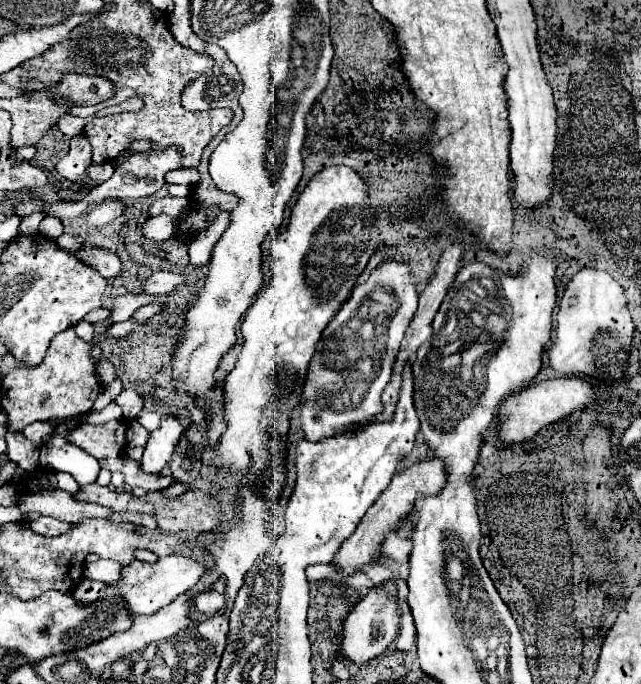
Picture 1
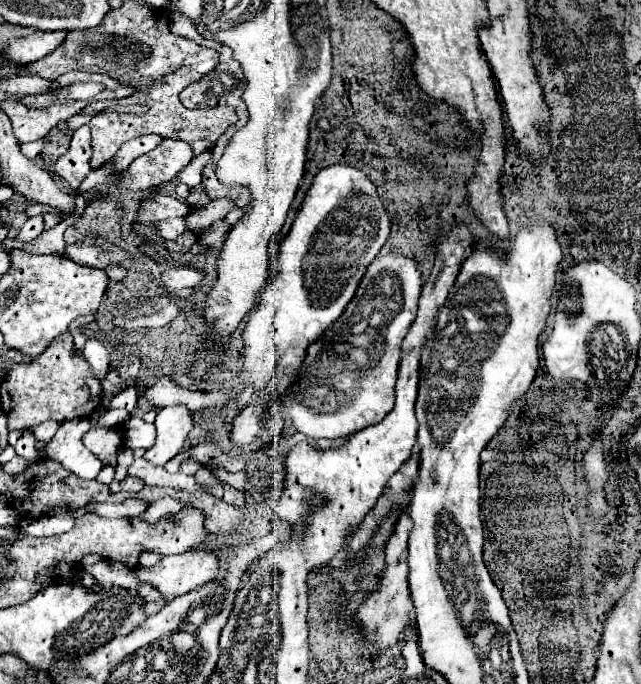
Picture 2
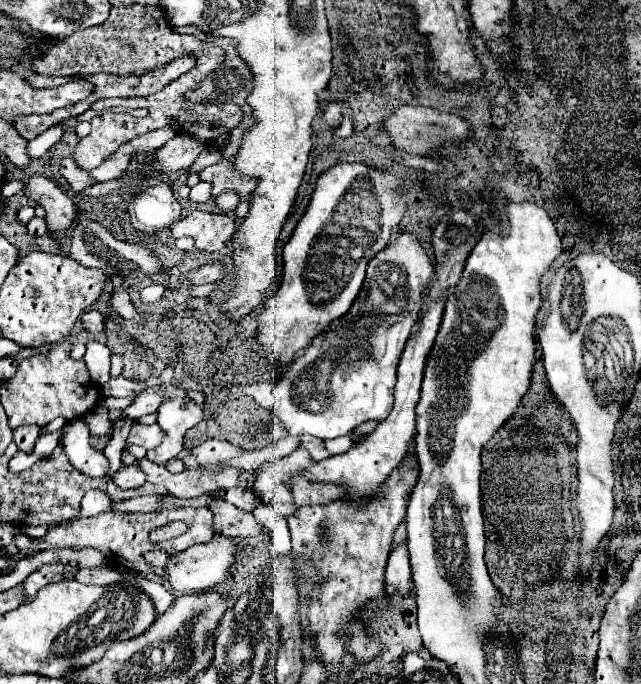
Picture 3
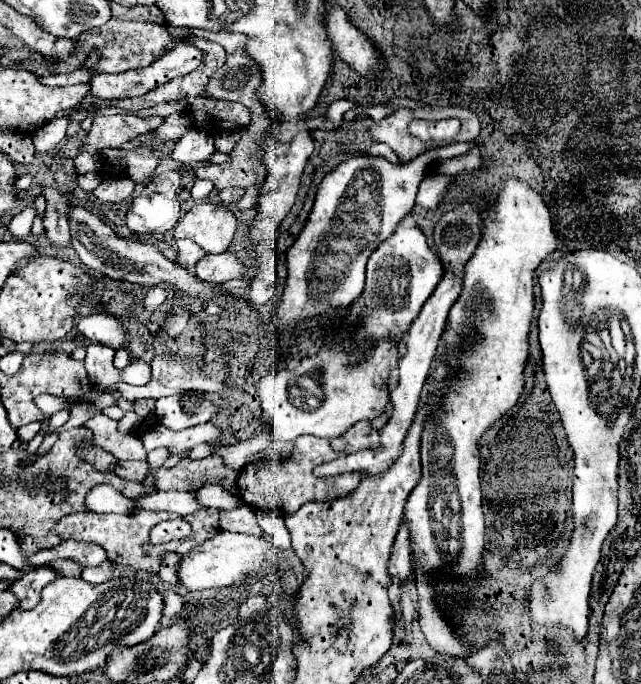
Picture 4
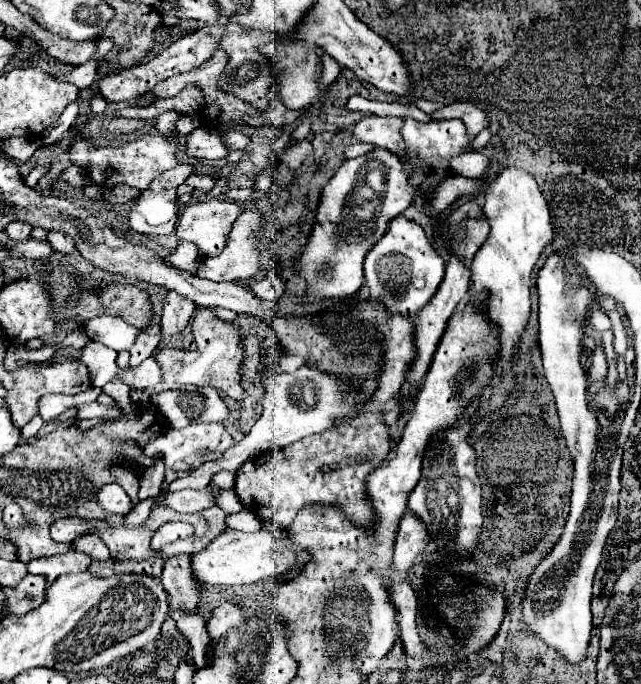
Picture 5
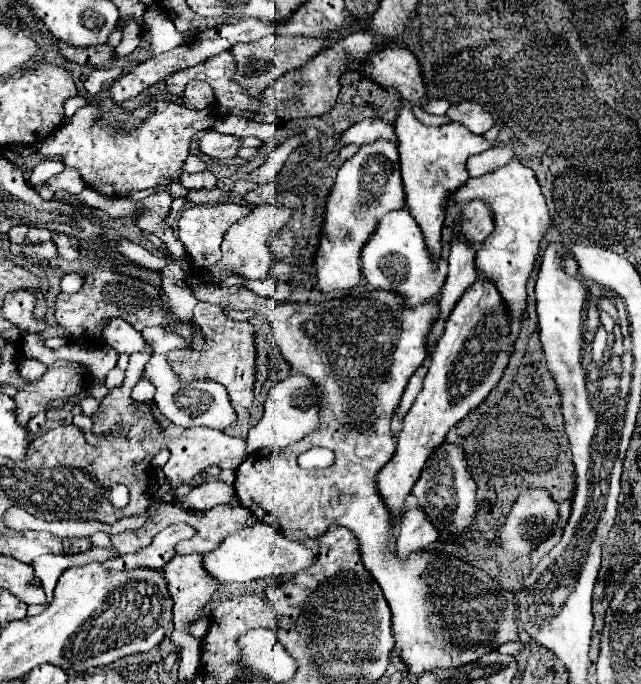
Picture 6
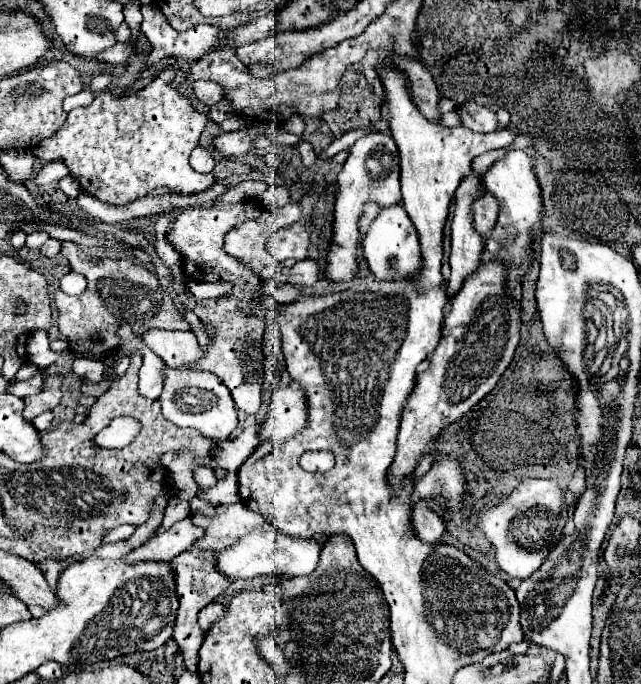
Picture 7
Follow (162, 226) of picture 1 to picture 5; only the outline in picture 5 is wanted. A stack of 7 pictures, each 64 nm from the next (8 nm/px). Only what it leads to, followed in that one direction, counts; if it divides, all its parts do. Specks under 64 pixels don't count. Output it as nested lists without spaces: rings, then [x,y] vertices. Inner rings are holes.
[[[194,202],[186,206],[176,224],[176,236],[198,246],[200,258],[218,256],[225,247],[234,220],[244,212],[236,202]]]

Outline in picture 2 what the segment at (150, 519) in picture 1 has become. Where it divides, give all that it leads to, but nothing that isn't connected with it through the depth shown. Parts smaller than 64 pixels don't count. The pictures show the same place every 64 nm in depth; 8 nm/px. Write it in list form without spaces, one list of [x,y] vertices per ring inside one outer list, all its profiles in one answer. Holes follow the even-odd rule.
[[[160,498],[156,500],[144,514],[142,518],[148,520],[148,522],[156,522],[158,518],[162,518],[164,514],[170,514],[170,512],[178,512],[182,510],[186,504],[184,502],[178,502],[176,498]]]

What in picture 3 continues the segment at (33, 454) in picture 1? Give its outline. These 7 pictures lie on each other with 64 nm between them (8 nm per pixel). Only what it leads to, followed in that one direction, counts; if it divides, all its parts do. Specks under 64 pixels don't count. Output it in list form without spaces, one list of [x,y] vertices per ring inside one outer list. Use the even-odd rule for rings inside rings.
[[[20,426],[14,430],[14,442],[18,444],[20,450],[32,452],[38,434],[40,434],[40,426]]]

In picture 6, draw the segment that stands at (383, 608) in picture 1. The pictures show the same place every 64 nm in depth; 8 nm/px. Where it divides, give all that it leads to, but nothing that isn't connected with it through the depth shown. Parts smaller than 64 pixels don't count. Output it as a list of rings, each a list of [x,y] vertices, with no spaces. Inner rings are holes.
[[[410,508],[402,514],[400,530],[398,530],[398,552],[408,554],[412,550],[422,550],[428,544],[436,542],[440,536],[438,526],[428,520],[426,512],[422,508]]]

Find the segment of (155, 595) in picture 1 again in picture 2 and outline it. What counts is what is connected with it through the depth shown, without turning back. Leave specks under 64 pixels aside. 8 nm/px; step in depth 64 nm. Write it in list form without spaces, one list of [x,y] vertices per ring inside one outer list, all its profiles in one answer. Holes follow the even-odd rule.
[[[196,548],[184,554],[164,556],[152,570],[140,566],[132,571],[140,580],[154,584],[166,600],[172,600],[216,580],[220,574],[220,562],[212,550]]]

